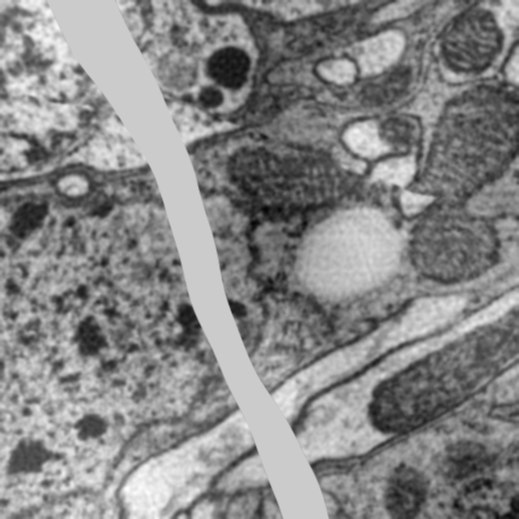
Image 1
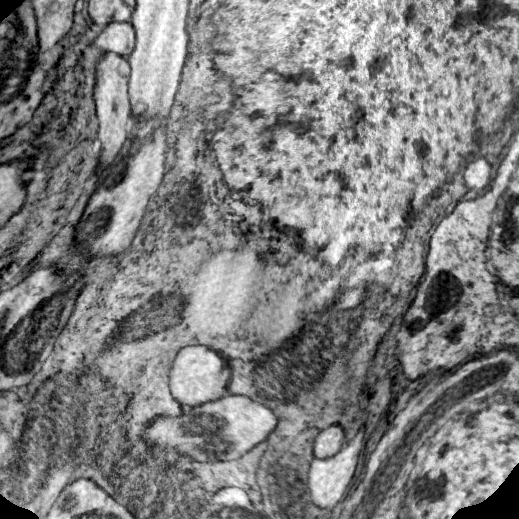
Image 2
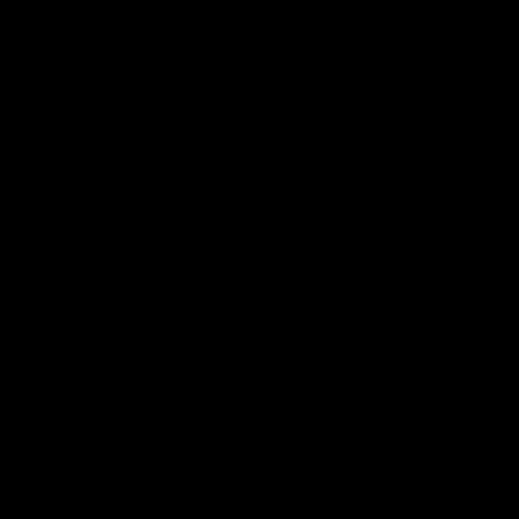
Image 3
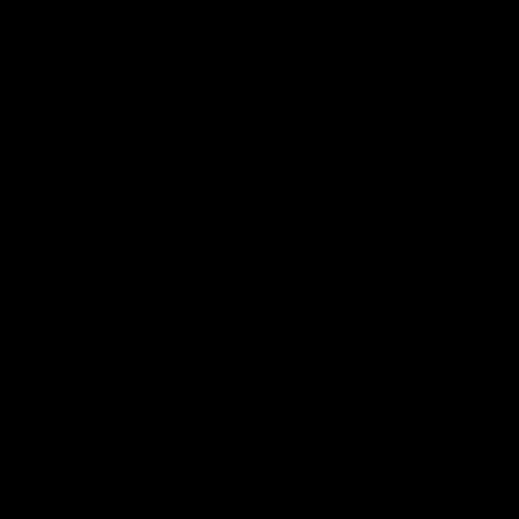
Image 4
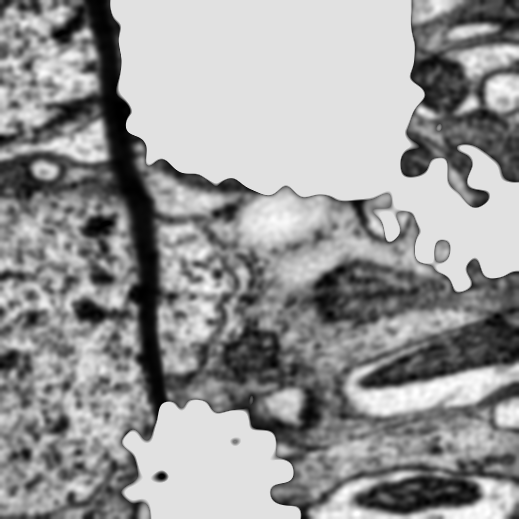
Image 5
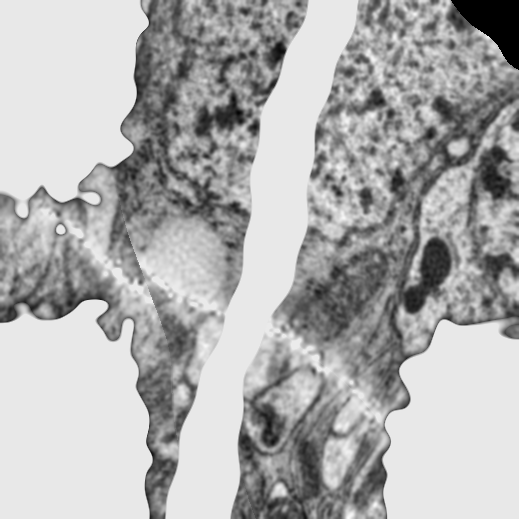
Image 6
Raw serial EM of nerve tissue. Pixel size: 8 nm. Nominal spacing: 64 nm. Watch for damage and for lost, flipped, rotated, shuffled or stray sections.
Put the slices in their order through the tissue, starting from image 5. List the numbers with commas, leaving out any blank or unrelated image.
5, 2, 6, 1

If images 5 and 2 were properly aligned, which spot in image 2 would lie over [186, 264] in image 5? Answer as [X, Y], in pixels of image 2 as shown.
[314, 218]

